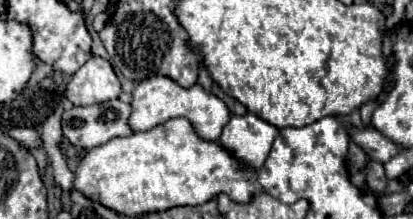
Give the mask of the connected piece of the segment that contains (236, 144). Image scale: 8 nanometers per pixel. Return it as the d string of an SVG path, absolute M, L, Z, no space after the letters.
M234 114L222 130L220 144L236 154L248 168L260 168L272 148L276 134L278 128L256 114Z

